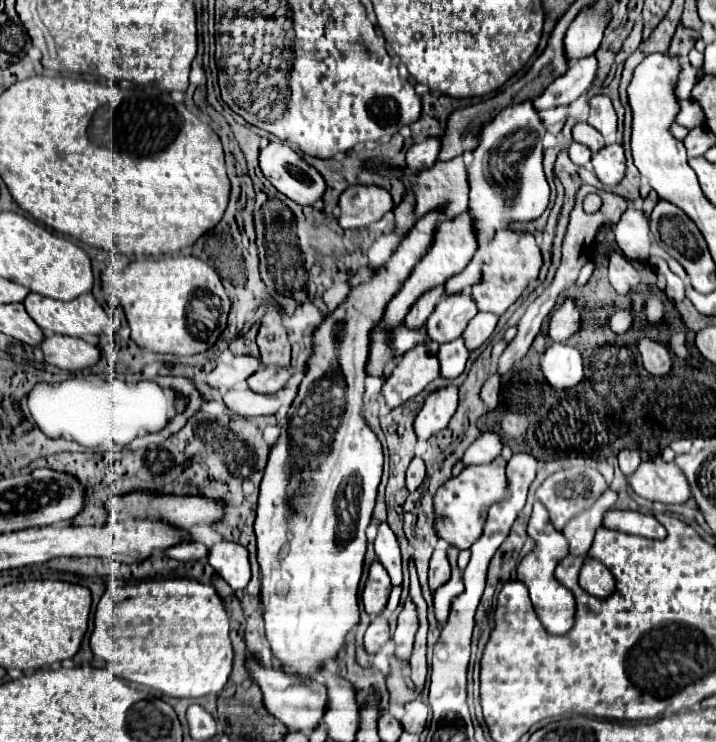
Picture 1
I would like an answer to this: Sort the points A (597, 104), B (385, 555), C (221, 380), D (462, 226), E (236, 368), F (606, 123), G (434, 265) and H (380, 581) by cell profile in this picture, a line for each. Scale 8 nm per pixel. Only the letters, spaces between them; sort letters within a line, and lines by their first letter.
A F
B
C E
D G
H

